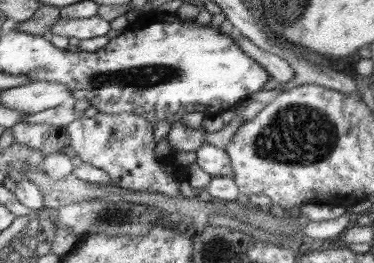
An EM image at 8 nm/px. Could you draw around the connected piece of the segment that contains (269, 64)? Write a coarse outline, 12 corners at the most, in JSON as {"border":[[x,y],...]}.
{"border":[[228,28],[254,61],[280,83],[296,77],[279,55],[256,47],[245,35]]}

